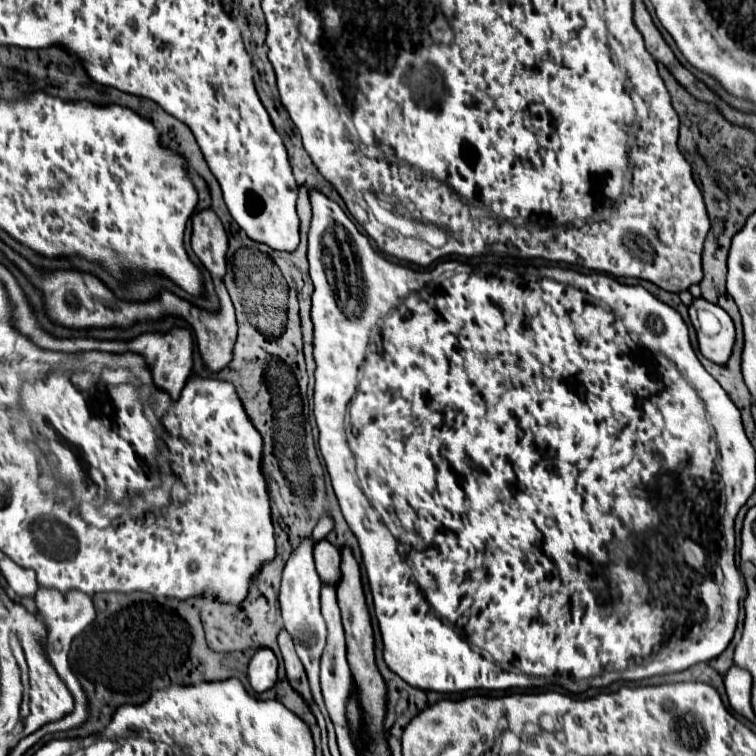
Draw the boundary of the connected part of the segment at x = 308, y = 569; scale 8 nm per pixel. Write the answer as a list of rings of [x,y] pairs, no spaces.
[[[304,542],[302,546],[298,546],[298,550],[294,550],[294,554],[288,558],[288,562],[284,566],[284,576],[282,576],[282,586],[280,586],[278,598],[280,598],[284,628],[294,638],[296,652],[306,668],[306,674],[310,680],[314,702],[324,712],[324,700],[322,700],[322,692],[320,692],[320,656],[322,656],[322,648],[326,644],[326,622],[320,612],[320,588],[322,588],[322,582],[314,570],[312,542]]]

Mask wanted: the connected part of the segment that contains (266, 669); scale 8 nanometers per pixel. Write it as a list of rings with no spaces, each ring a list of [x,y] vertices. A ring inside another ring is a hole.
[[[258,648],[248,664],[248,680],[256,692],[264,692],[276,684],[278,658],[270,648]]]

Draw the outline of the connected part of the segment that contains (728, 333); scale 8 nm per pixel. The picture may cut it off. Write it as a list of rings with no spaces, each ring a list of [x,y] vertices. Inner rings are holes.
[[[698,298],[692,302],[690,306],[690,318],[692,322],[696,320],[696,312],[704,308],[704,310],[710,310],[722,324],[722,330],[718,336],[706,336],[698,330],[698,346],[700,346],[700,352],[714,364],[718,366],[726,366],[728,364],[728,358],[732,356],[732,348],[734,348],[734,342],[736,342],[736,330],[734,330],[734,322],[730,318],[730,314],[726,310],[722,310],[720,306],[712,304],[712,302],[706,302],[704,298]]]

